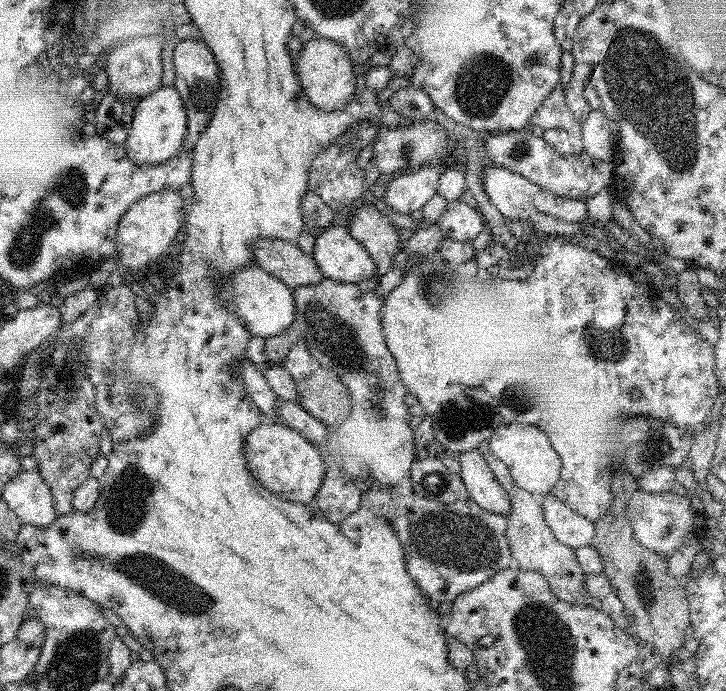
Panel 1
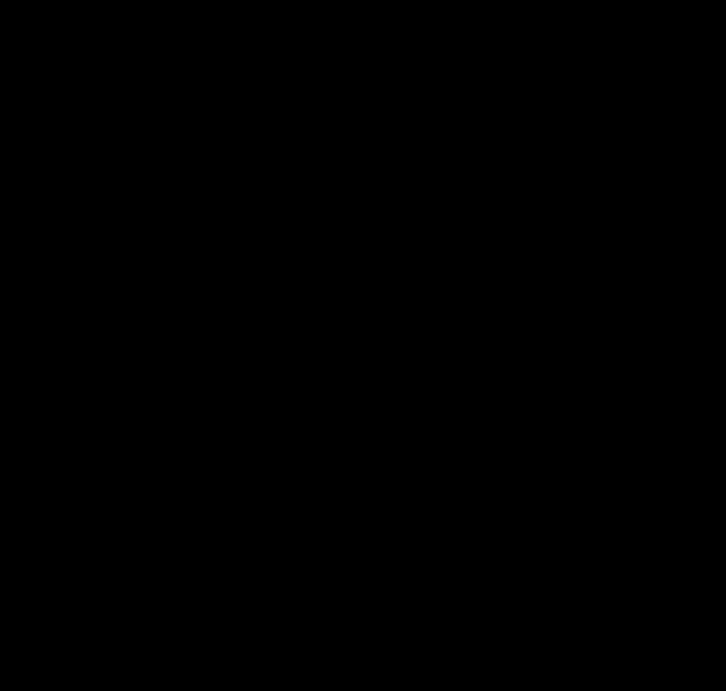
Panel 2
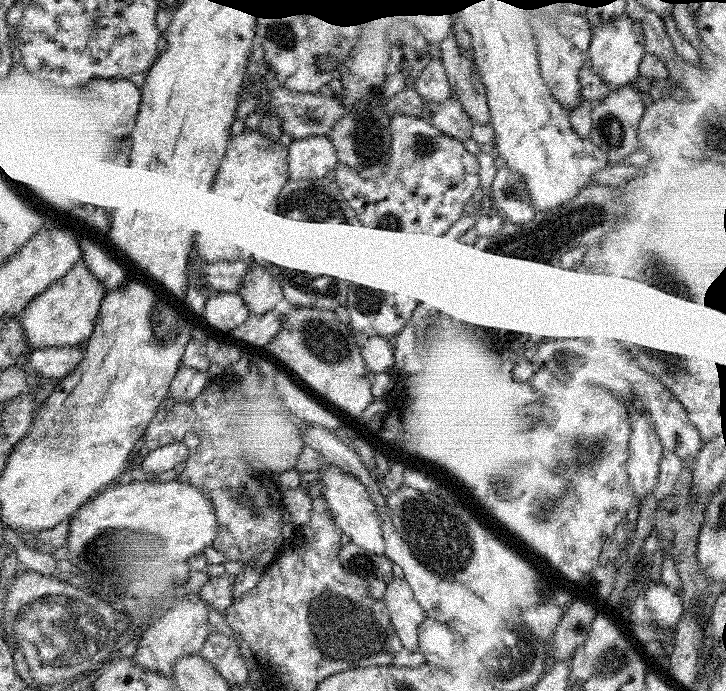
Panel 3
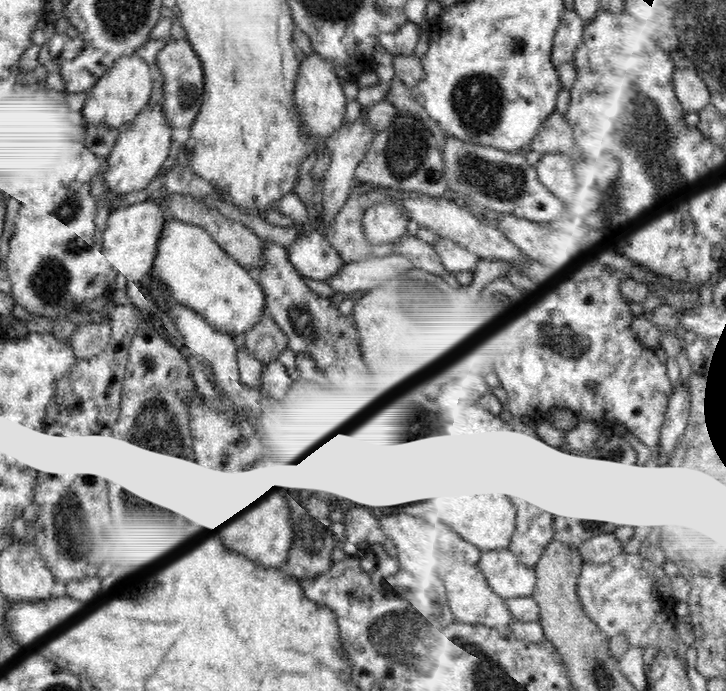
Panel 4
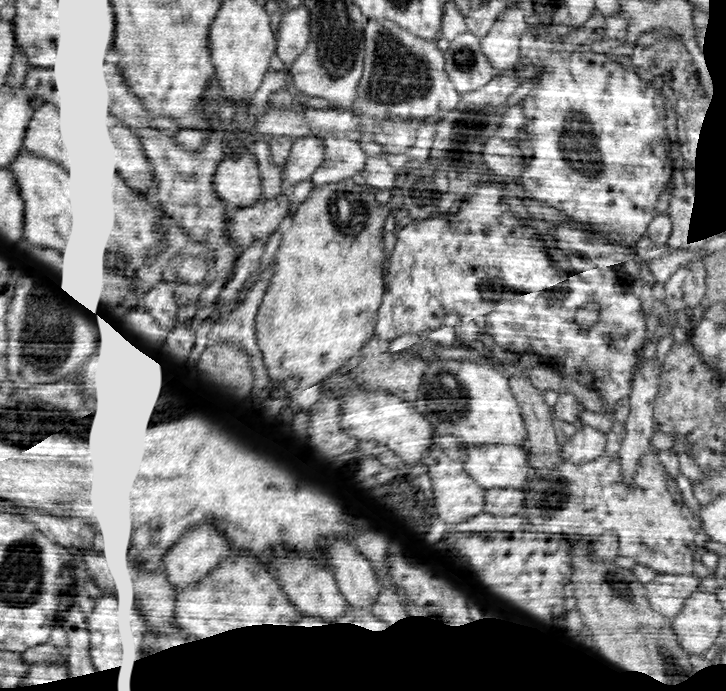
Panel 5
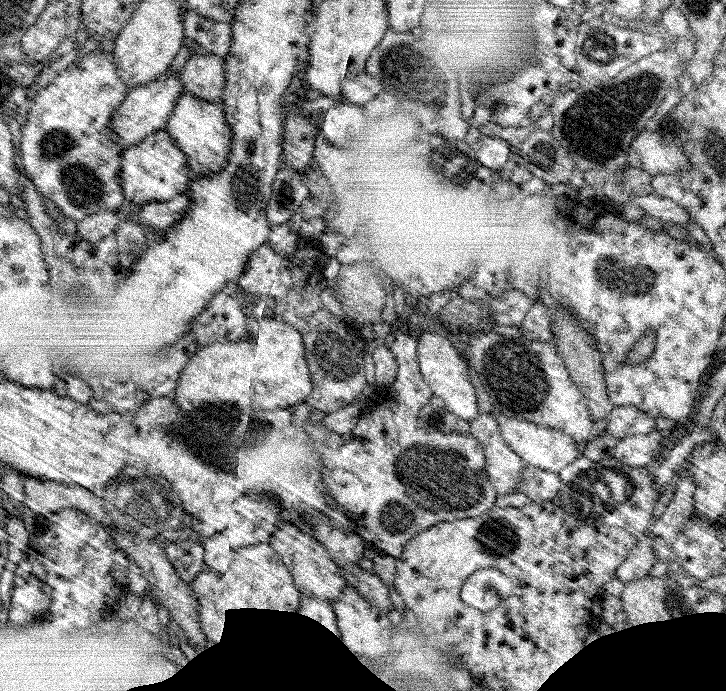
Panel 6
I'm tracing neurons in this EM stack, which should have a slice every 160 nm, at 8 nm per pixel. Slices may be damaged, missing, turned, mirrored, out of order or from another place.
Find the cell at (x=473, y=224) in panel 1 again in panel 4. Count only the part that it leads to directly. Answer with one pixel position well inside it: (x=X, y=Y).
(x=453, y=256)

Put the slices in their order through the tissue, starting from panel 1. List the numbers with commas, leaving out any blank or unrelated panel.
1, 4, 5, 6, 3

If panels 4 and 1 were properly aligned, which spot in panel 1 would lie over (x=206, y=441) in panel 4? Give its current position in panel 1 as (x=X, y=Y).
(x=184, y=406)

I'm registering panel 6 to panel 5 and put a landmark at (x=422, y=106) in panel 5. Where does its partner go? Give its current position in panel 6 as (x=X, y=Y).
(x=556, y=83)

